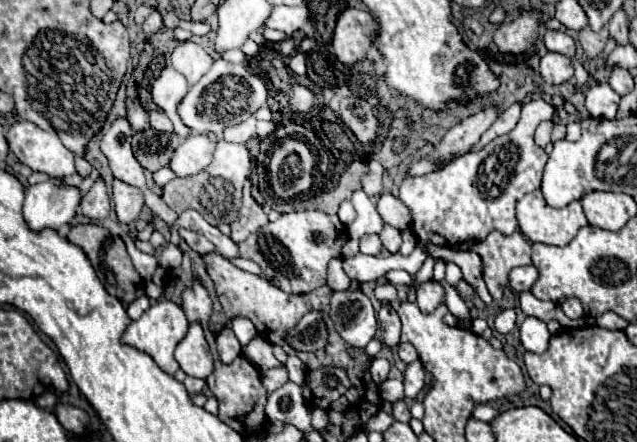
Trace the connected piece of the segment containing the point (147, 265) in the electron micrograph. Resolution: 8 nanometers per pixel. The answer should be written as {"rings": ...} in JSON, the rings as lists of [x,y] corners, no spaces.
{"rings":[[[125,236],[125,246],[127,246],[127,252],[133,260],[133,266],[135,270],[141,274],[143,280],[151,280],[153,272],[157,270],[157,258],[155,256],[149,256],[149,254],[143,254],[139,248],[135,248],[135,242],[131,236]]]}

